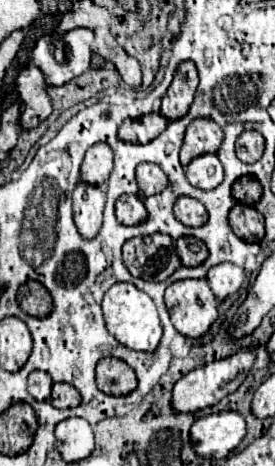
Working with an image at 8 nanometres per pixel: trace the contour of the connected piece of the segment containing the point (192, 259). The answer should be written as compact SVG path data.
M194 236L180 238L176 242L176 250L178 250L178 256L184 266L200 266L208 258L206 244Z

